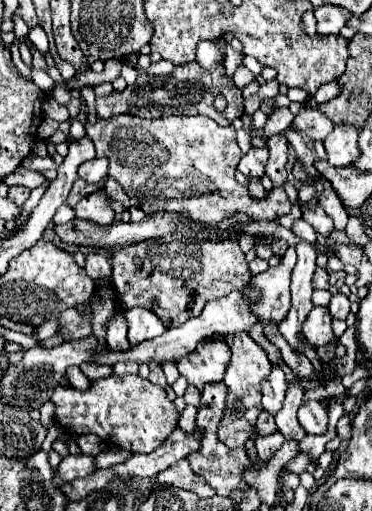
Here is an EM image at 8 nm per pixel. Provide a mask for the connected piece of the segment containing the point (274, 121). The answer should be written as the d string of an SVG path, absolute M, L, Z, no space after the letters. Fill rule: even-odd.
M277 107L277 109L269 115L265 129L263 129L263 131L253 131L253 135L263 137L263 139L269 137L269 135L277 135L277 133L281 133L283 129L287 129L287 127L291 125L291 121L293 121L293 113L291 113L287 107Z

